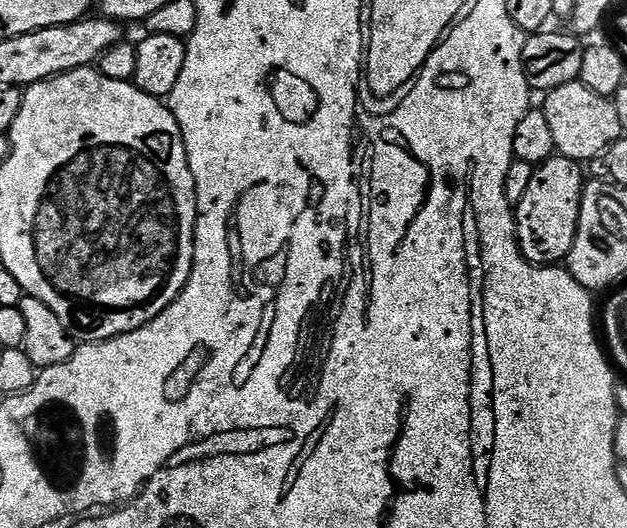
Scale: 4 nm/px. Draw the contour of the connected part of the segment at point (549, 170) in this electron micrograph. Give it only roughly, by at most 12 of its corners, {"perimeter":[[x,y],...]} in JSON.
{"perimeter":[[560,154],[534,167],[515,205],[530,264],[568,261],[582,165]]}

